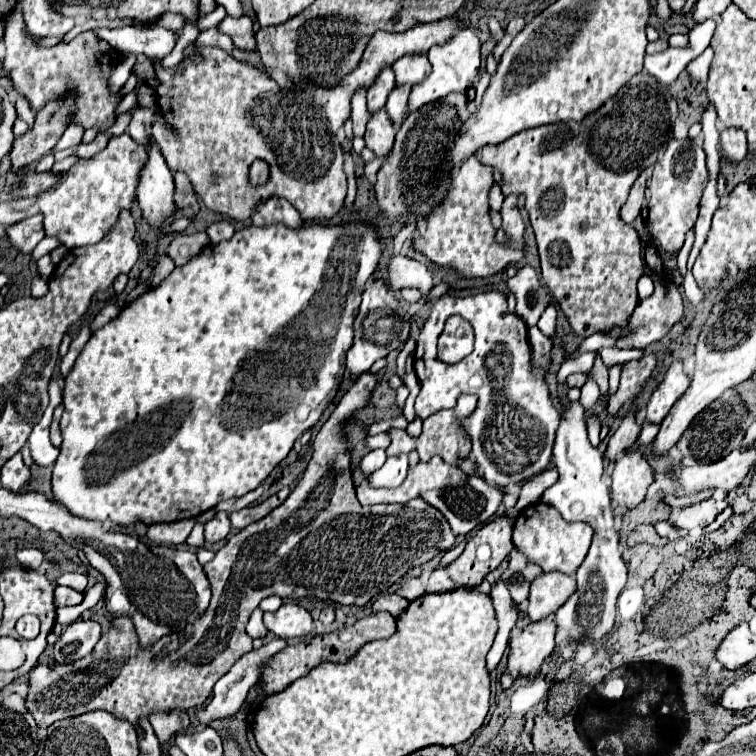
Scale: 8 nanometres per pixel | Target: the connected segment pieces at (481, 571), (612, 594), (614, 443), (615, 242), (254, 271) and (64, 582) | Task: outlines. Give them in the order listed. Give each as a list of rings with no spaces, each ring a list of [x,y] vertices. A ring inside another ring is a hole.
[[[498,516],[492,522],[488,522],[486,526],[482,526],[480,530],[472,532],[470,538],[468,538],[468,544],[466,544],[464,552],[454,562],[450,562],[446,566],[446,570],[442,570],[441,572],[444,573],[443,575],[446,579],[450,580],[450,584],[454,588],[465,586],[476,588],[484,580],[484,576],[488,572],[496,570],[502,564],[502,560],[508,556],[508,552],[512,550],[512,546],[514,546],[512,544],[512,526],[508,524],[506,516]]]
[[[568,402],[562,412],[560,412],[560,426],[556,430],[556,440],[554,440],[554,450],[552,450],[552,460],[560,472],[560,478],[554,486],[550,486],[544,492],[544,502],[554,506],[564,520],[584,520],[592,526],[594,530],[594,538],[592,538],[592,546],[588,550],[588,556],[584,558],[584,562],[580,564],[580,568],[576,570],[576,592],[568,598],[568,602],[564,602],[564,606],[560,606],[560,610],[556,612],[554,620],[558,624],[560,630],[566,630],[574,640],[602,640],[612,628],[614,628],[614,616],[616,616],[616,600],[626,584],[626,562],[618,550],[618,532],[614,528],[614,520],[612,520],[612,502],[610,502],[610,490],[606,488],[606,484],[602,482],[602,454],[588,442],[588,434],[586,434],[586,410],[582,408],[582,404],[576,402]]]
[[[628,412],[622,418],[622,424],[618,426],[618,430],[612,434],[610,442],[608,442],[608,450],[606,450],[606,458],[608,460],[616,460],[618,456],[624,454],[624,450],[630,450],[638,436],[640,436],[640,424],[636,422],[636,412]]]
[[[640,72],[620,88],[616,96],[604,102],[600,110],[588,114],[588,118],[580,122],[572,120],[530,128],[528,132],[514,134],[496,146],[480,150],[480,162],[502,172],[502,192],[506,196],[526,194],[526,210],[530,214],[542,264],[542,280],[580,338],[588,338],[596,332],[610,334],[614,328],[622,330],[620,336],[632,334],[630,316],[640,300],[636,282],[644,276],[642,242],[636,230],[620,220],[618,212],[626,202],[636,176],[656,162],[658,152],[664,148],[668,138],[672,138],[672,120],[666,98],[668,92],[656,82],[656,78]]]
[[[348,222],[342,226],[310,224],[300,228],[288,228],[284,224],[270,224],[262,228],[246,226],[230,240],[208,244],[188,264],[174,268],[160,286],[154,286],[134,298],[112,322],[90,336],[72,370],[64,378],[64,414],[60,418],[62,446],[52,472],[54,500],[64,504],[74,516],[128,526],[136,522],[158,524],[196,518],[222,500],[240,498],[256,490],[288,456],[302,432],[312,428],[320,420],[326,406],[334,400],[346,370],[344,358],[354,340],[352,326],[360,306],[360,296],[364,292],[364,284],[380,262],[380,254],[382,240],[378,228],[368,222]]]
[[[72,572],[72,574],[60,574],[56,578],[56,584],[58,586],[68,586],[76,592],[84,592],[86,590],[86,584],[88,584],[88,576],[86,574],[80,574],[80,572]]]

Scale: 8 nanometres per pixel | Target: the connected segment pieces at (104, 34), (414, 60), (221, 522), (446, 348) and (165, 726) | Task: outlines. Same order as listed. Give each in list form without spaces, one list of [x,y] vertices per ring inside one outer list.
[[[122,26],[122,28],[100,28],[96,30],[100,40],[106,40],[118,52],[132,52],[132,54],[146,54],[148,58],[164,58],[172,52],[176,38],[174,32],[160,26],[154,28],[136,28],[136,26]]]
[[[418,54],[418,56],[404,56],[404,58],[396,60],[392,64],[392,70],[396,74],[396,84],[414,86],[430,74],[432,66],[430,66],[426,54]]]
[[[218,512],[210,522],[204,526],[204,538],[208,544],[216,544],[224,540],[230,532],[230,518],[226,512]]]
[[[454,316],[452,320],[446,322],[444,332],[438,340],[438,358],[448,364],[460,362],[472,352],[472,346],[474,346],[472,338],[474,338],[472,326],[460,320],[458,316]]]
[[[172,710],[168,714],[152,714],[150,724],[152,724],[158,740],[162,742],[162,746],[166,746],[168,740],[172,740],[178,732],[186,732],[190,726],[184,710]]]

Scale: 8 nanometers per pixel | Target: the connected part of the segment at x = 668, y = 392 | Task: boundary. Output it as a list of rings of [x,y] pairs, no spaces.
[[[674,360],[666,370],[662,382],[656,384],[650,396],[650,402],[646,406],[646,422],[660,424],[670,412],[670,408],[674,406],[674,402],[686,392],[688,384],[690,378],[682,370],[682,360]]]

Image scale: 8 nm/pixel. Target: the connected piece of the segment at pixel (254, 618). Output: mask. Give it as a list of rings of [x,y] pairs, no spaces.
[[[256,608],[252,614],[250,614],[250,620],[246,624],[246,632],[252,636],[252,638],[264,638],[266,636],[266,626],[262,622],[262,610]]]

